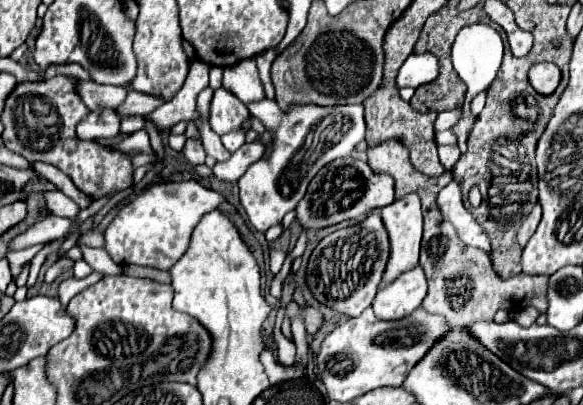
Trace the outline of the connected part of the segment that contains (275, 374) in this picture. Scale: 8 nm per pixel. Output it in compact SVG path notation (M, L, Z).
M273 346L265 348L261 352L261 362L265 366L265 372L269 376L269 382L271 384L279 384L283 380L291 380L291 378L303 378L303 370L295 370L293 366L283 366L283 364L277 364L275 358L273 358Z

